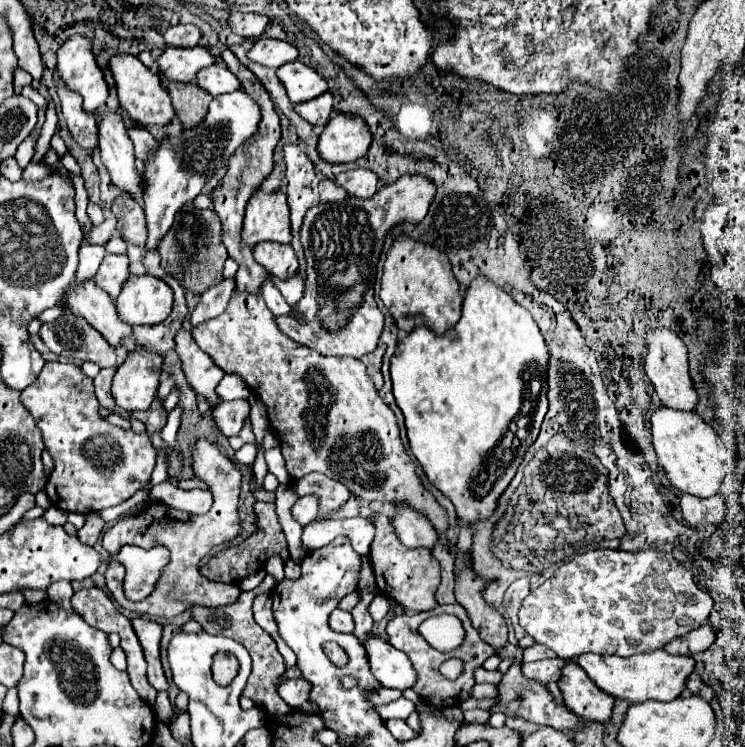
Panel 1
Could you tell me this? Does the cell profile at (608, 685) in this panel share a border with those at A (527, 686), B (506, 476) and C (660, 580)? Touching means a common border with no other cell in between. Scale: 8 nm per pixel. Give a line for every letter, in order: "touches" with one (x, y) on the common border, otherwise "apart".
A: apart
B: apart
C: touches (618, 655)

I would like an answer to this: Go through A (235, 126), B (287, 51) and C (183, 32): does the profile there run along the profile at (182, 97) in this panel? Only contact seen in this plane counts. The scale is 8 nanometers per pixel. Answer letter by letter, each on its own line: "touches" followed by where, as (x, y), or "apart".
A: touches (203, 119)
B: apart
C: apart

